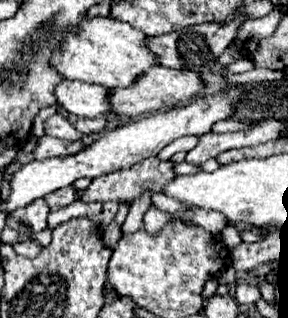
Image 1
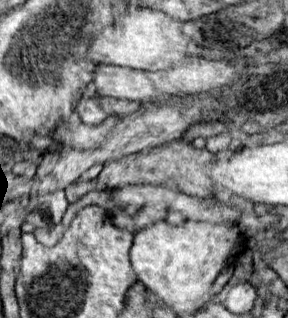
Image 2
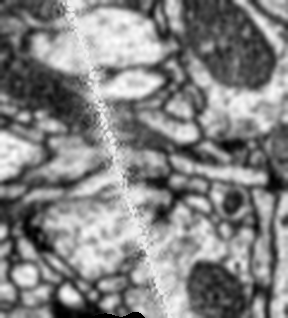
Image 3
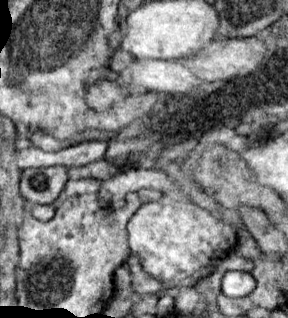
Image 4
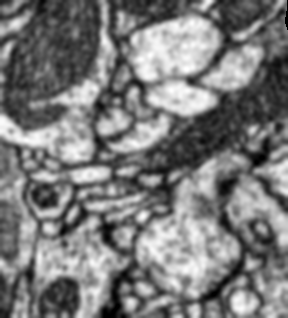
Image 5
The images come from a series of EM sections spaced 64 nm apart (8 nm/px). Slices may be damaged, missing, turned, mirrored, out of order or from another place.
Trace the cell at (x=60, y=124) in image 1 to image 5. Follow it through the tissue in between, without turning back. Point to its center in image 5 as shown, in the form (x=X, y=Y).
(x=114, y=122)

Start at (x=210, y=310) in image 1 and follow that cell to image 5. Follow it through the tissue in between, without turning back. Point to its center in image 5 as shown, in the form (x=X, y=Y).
(x=242, y=304)

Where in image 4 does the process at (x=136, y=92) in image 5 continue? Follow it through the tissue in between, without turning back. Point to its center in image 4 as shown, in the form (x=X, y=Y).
(x=125, y=80)

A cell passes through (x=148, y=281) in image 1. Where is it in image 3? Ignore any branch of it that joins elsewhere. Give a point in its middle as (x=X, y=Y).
(x=94, y=238)

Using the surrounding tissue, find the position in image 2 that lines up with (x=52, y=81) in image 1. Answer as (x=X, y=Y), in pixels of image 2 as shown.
(x=74, y=66)

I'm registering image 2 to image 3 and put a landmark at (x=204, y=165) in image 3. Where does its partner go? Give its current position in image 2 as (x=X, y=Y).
(x=71, y=174)

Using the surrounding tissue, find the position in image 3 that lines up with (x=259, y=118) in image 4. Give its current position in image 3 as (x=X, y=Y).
(x=13, y=108)

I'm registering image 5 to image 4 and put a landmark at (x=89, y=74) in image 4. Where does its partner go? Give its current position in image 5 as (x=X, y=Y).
(x=89, y=98)

